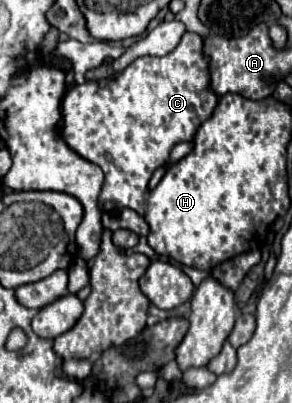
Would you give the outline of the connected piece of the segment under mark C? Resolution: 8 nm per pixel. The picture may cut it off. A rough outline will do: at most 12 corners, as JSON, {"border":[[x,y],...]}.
{"border":[[202,37],[62,103],[102,211],[144,215],[152,173],[218,105]]}

